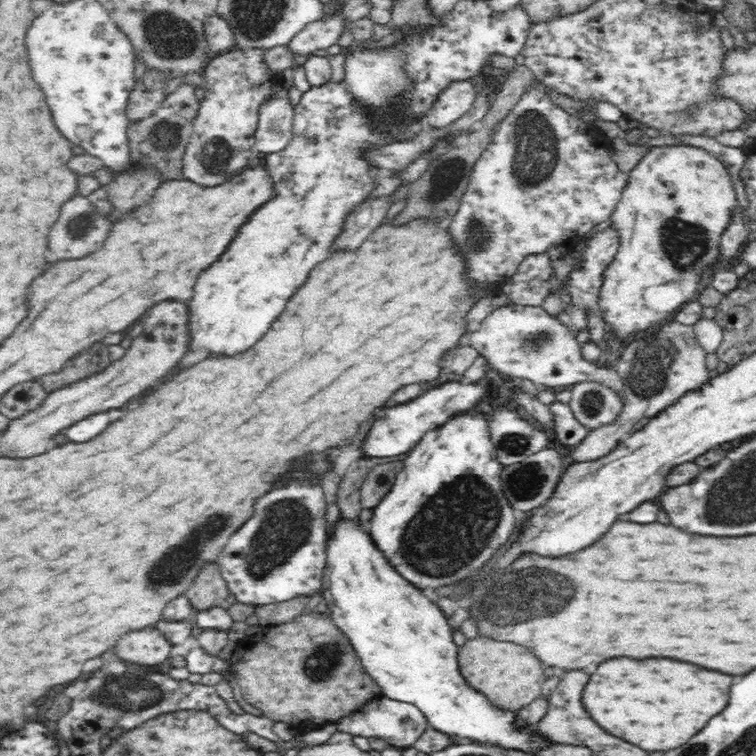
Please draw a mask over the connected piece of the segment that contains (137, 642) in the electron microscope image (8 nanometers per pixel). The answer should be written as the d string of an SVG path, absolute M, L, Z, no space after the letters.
M154 628L124 634L114 652L122 661L142 666L160 665L170 658L170 643Z

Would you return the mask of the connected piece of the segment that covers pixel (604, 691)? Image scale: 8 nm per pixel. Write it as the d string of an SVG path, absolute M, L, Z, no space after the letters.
M612 658L608 662L602 662L590 676L582 692L582 704L590 714L590 718L612 736L624 738L626 742L632 742L648 752L660 752L660 750L666 752L678 748L680 744L686 744L694 734L698 734L698 730L706 726L710 716L718 714L722 706L728 704L730 682L732 682L730 676L668 658L648 658L648 660Z

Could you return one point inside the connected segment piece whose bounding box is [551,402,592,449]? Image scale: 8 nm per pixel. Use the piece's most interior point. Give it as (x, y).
(570, 431)

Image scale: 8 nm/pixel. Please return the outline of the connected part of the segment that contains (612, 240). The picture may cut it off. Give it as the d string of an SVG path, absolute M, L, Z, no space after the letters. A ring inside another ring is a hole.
M613 225L598 231L593 235L584 248L583 257L583 271L572 271L570 277L563 283L565 290L565 298L568 303L573 303L574 308L568 307L564 313L560 315L560 319L567 323L567 325L574 331L586 327L586 319L582 308L594 308L598 306L598 292L602 286L602 278L606 267L615 259L616 253L621 245L620 231Z

